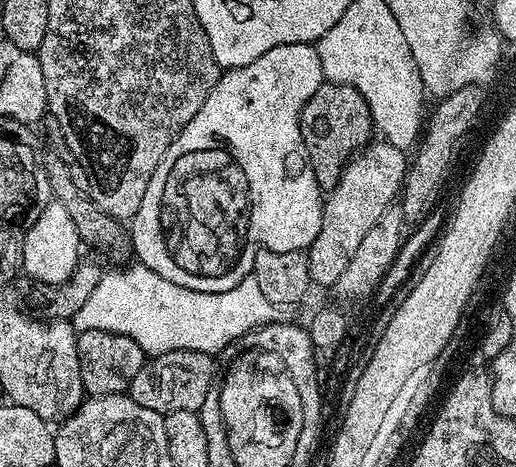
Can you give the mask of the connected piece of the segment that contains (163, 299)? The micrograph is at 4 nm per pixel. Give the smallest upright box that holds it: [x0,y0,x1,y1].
[71,262,289,354]

